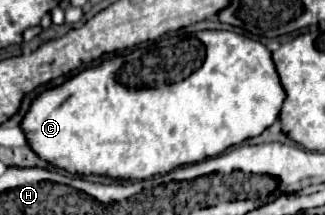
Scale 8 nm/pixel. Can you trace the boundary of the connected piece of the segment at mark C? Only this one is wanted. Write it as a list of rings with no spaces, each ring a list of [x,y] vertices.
[[[201,30],[201,32],[191,32],[191,34],[177,32],[177,34],[165,34],[153,42],[139,44],[137,48],[133,48],[125,54],[113,54],[113,56],[105,58],[99,66],[85,68],[79,74],[67,78],[61,86],[43,90],[37,98],[33,98],[33,102],[29,104],[29,110],[25,112],[19,126],[25,132],[27,146],[41,160],[45,160],[69,174],[77,174],[77,176],[97,174],[97,176],[109,176],[113,180],[145,180],[145,178],[151,178],[157,174],[167,174],[169,170],[175,170],[185,164],[213,158],[213,156],[225,152],[227,148],[241,144],[247,138],[259,136],[265,128],[269,128],[279,118],[283,100],[285,100],[285,90],[281,88],[277,70],[271,60],[271,52],[259,40],[227,30]]]

